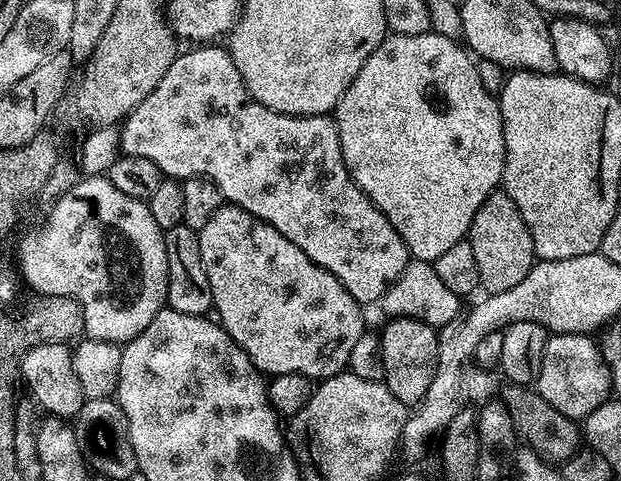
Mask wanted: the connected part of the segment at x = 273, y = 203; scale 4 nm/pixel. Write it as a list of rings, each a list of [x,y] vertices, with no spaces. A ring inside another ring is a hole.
[[[198,45],[190,49],[194,51],[183,50],[172,61],[172,65],[168,65],[168,73],[164,73],[164,77],[160,77],[160,85],[156,85],[156,89],[152,89],[152,93],[148,93],[148,97],[144,97],[144,101],[140,101],[140,105],[136,105],[134,112],[126,116],[121,124],[121,154],[147,158],[148,161],[152,161],[152,165],[156,165],[162,170],[163,176],[171,179],[179,181],[199,177],[211,179],[220,189],[223,200],[227,204],[252,213],[252,217],[256,217],[260,222],[272,225],[272,229],[284,233],[284,237],[288,237],[288,241],[292,241],[292,245],[296,245],[296,249],[304,249],[304,253],[308,253],[308,257],[313,263],[328,269],[328,273],[337,277],[340,285],[344,285],[344,289],[348,293],[352,293],[352,297],[357,303],[360,305],[377,304],[384,292],[394,284],[396,277],[400,277],[400,273],[404,273],[406,264],[410,262],[412,256],[406,247],[406,242],[400,237],[400,233],[396,233],[396,229],[392,229],[388,217],[384,217],[384,213],[380,213],[380,209],[376,209],[374,202],[354,184],[354,178],[351,177],[350,171],[346,167],[340,149],[338,124],[330,115],[278,115],[272,109],[260,105],[260,101],[256,101],[250,96],[244,81],[240,79],[240,69],[236,69],[236,61],[232,61],[229,50],[225,46],[218,46],[222,45]]]

